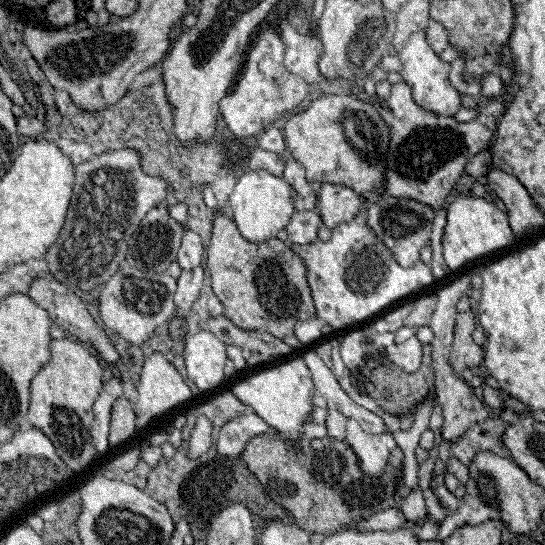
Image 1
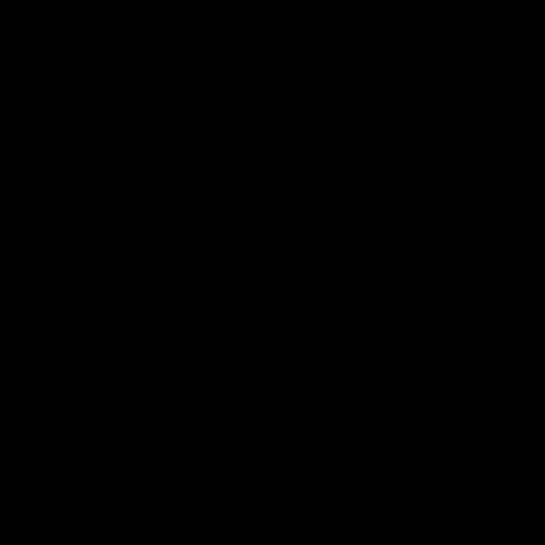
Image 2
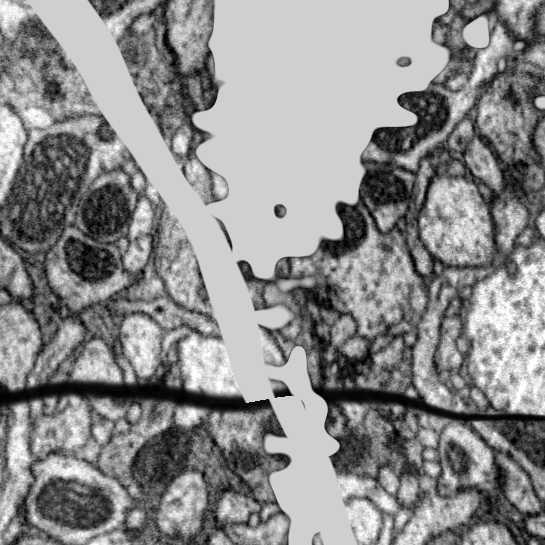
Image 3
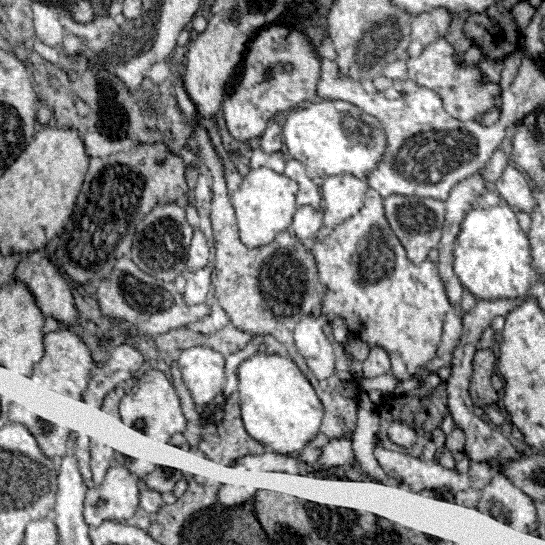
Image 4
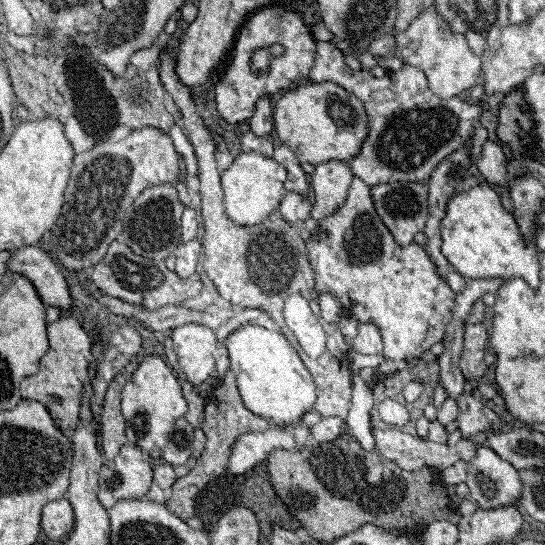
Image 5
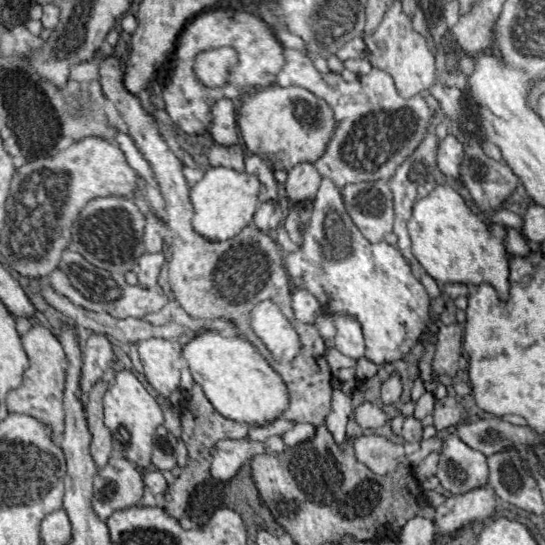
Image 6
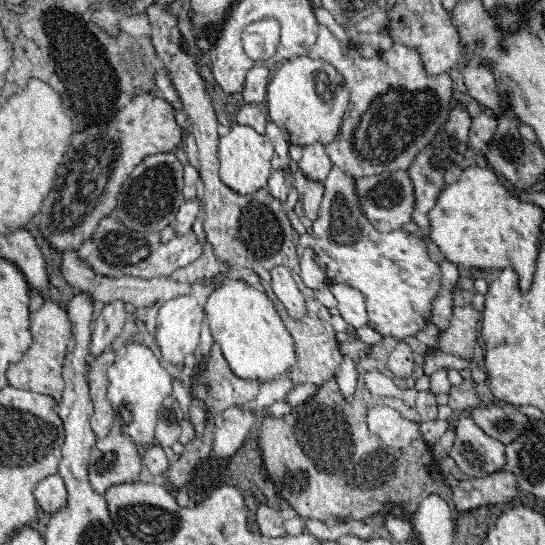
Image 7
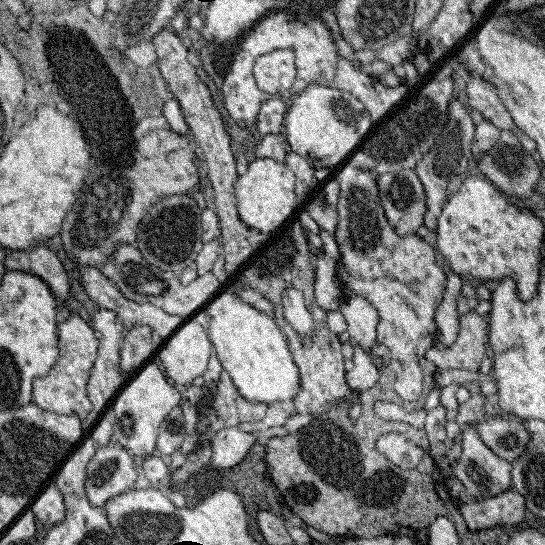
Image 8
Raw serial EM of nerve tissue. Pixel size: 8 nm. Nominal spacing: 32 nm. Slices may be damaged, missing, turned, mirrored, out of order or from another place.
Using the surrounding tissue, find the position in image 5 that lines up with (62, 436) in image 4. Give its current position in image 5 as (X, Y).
(74, 414)

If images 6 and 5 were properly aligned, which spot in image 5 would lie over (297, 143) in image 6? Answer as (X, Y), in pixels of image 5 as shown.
(327, 137)

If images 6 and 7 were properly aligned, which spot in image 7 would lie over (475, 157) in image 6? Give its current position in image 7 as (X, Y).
(509, 138)

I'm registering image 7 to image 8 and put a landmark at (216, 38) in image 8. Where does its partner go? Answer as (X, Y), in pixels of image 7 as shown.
(206, 5)

